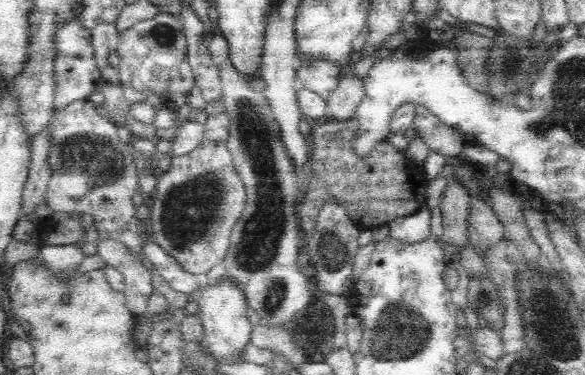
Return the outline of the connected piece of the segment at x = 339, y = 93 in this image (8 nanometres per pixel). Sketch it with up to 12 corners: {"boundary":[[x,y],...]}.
{"boundary":[[343,67],[326,100],[327,119],[353,119],[364,97],[363,81]]}

